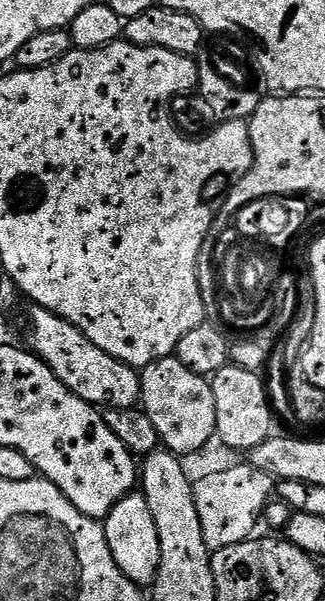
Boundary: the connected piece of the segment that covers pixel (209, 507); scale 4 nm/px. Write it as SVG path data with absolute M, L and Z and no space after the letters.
M242 462L231 470L209 475L193 486L203 539L209 551L215 552L250 539L254 526L263 515L265 504L271 499L270 492L275 491L276 480L254 468L250 462Z

